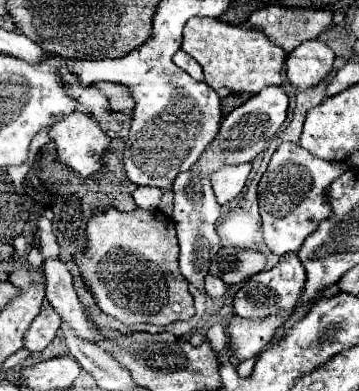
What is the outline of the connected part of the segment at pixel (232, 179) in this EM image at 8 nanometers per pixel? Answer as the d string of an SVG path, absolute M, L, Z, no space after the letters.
M239 163L239 165L225 165L211 175L211 187L217 195L219 205L229 203L243 191L249 173L251 163Z

